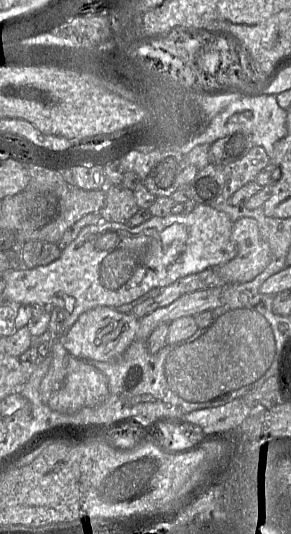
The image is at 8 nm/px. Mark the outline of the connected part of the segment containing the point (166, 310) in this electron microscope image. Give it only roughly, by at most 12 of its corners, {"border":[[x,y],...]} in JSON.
{"border":[[221,290],[187,293],[139,319],[134,341],[146,341],[160,324],[213,311]]}

